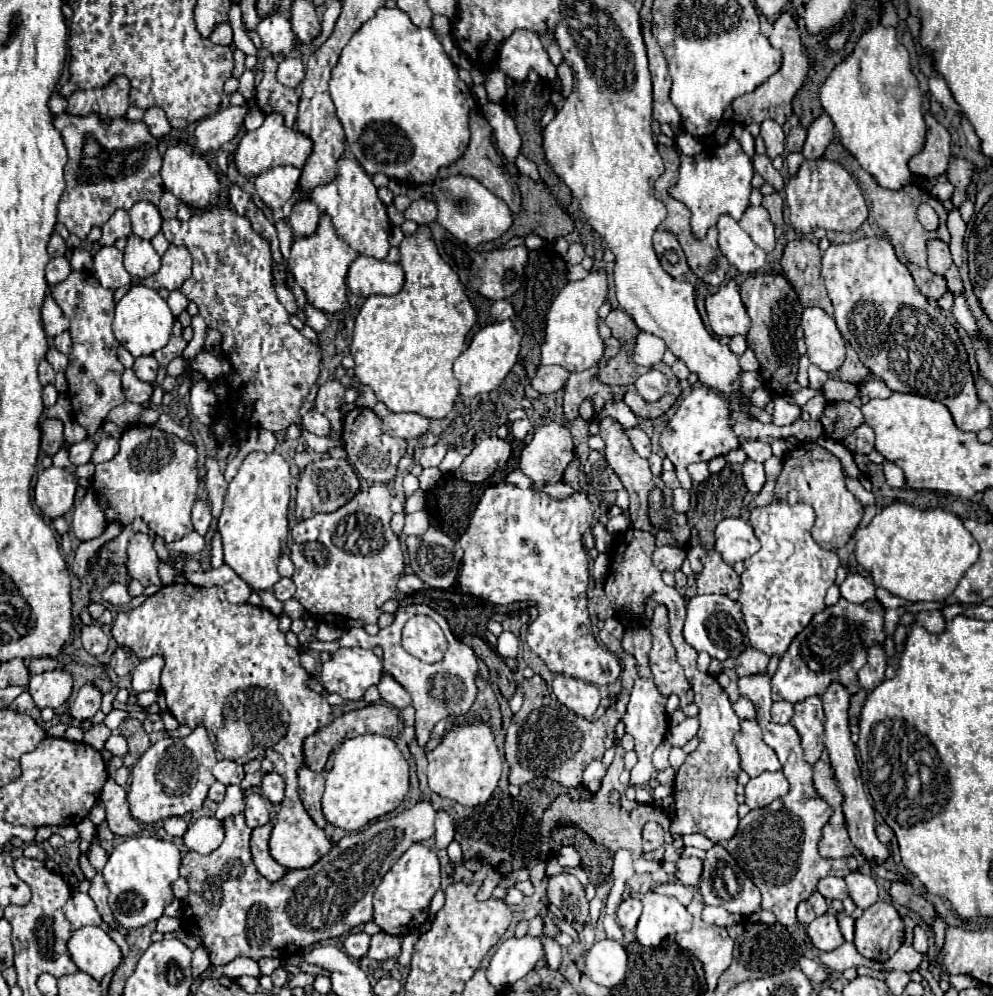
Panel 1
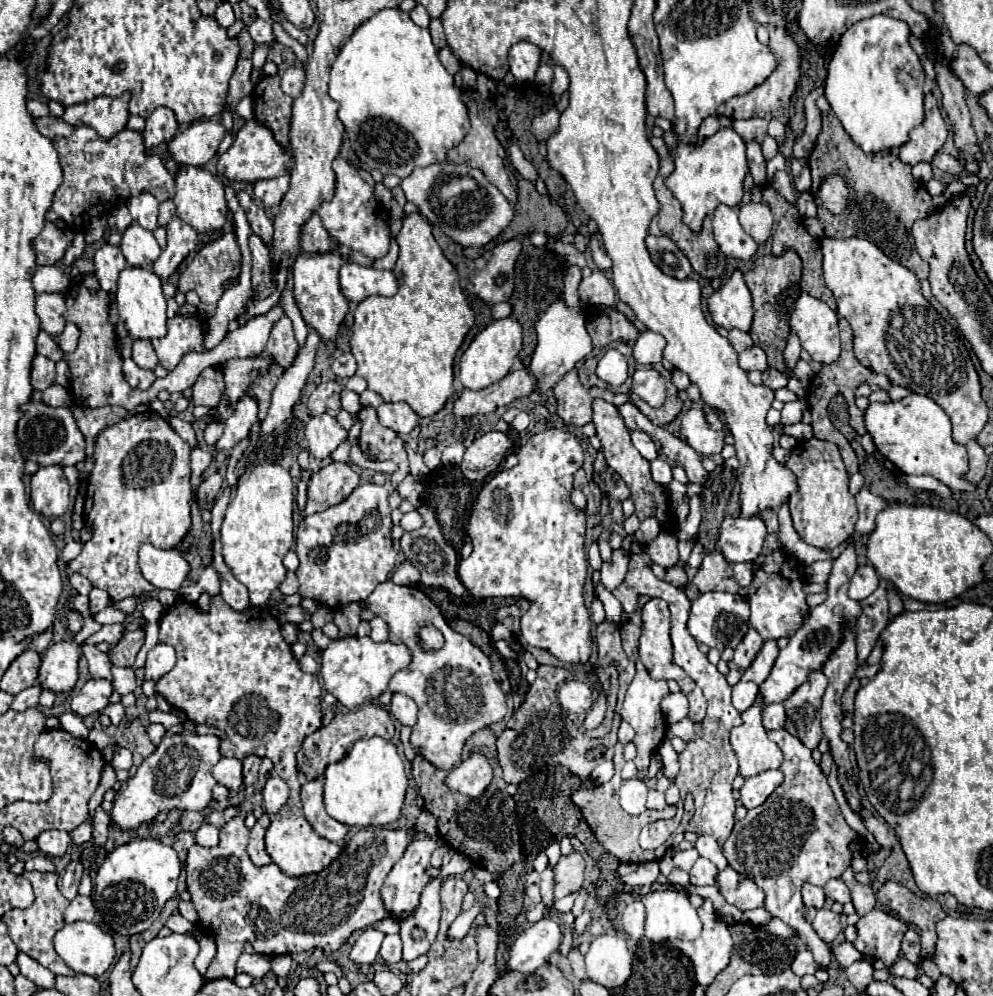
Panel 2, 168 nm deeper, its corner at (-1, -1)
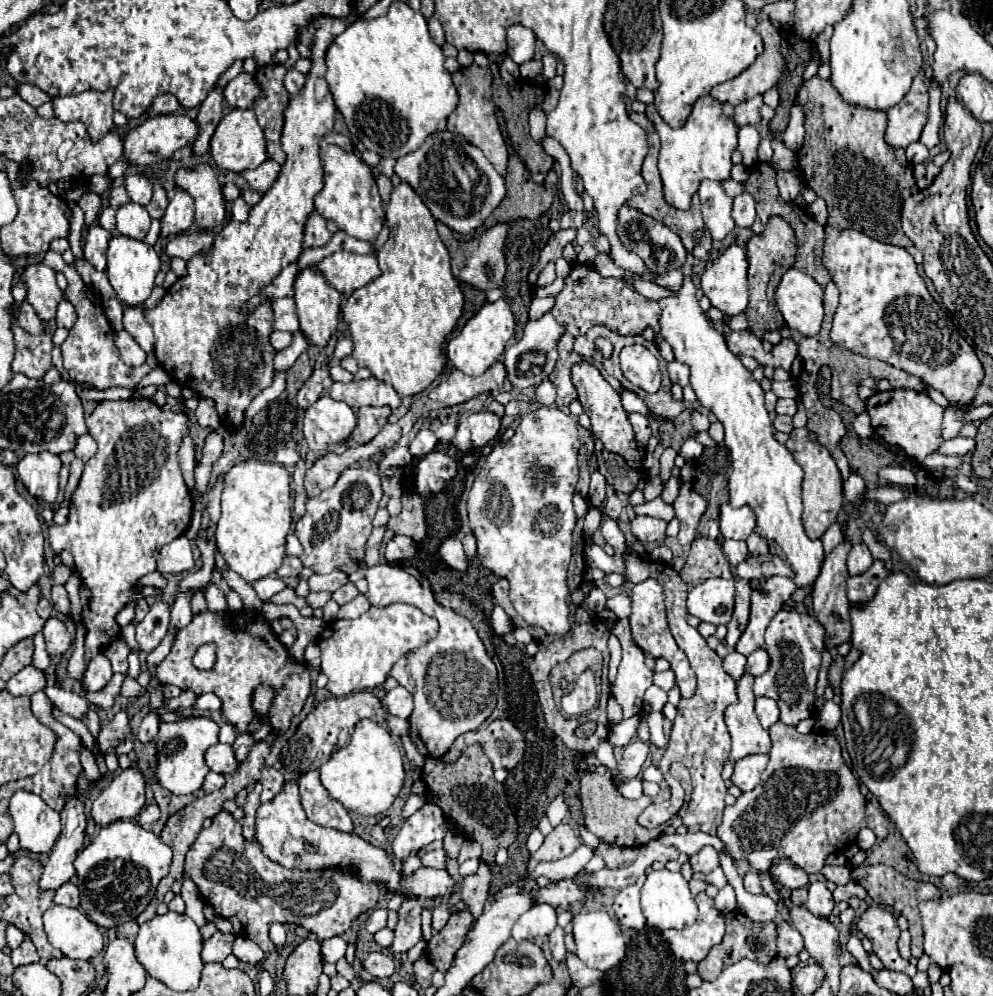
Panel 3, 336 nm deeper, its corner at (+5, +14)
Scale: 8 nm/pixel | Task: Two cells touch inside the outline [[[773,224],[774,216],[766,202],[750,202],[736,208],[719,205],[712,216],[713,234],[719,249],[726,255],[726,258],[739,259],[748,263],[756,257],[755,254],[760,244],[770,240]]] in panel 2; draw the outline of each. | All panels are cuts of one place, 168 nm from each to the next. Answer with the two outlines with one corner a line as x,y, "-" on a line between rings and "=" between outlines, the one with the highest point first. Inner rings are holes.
766,202
746,203
738,207
738,220
742,229
751,235
755,242
763,244
770,240
774,216
=
719,205
713,212
712,229
715,242
726,258
751,263
760,244
748,235
738,220
738,207

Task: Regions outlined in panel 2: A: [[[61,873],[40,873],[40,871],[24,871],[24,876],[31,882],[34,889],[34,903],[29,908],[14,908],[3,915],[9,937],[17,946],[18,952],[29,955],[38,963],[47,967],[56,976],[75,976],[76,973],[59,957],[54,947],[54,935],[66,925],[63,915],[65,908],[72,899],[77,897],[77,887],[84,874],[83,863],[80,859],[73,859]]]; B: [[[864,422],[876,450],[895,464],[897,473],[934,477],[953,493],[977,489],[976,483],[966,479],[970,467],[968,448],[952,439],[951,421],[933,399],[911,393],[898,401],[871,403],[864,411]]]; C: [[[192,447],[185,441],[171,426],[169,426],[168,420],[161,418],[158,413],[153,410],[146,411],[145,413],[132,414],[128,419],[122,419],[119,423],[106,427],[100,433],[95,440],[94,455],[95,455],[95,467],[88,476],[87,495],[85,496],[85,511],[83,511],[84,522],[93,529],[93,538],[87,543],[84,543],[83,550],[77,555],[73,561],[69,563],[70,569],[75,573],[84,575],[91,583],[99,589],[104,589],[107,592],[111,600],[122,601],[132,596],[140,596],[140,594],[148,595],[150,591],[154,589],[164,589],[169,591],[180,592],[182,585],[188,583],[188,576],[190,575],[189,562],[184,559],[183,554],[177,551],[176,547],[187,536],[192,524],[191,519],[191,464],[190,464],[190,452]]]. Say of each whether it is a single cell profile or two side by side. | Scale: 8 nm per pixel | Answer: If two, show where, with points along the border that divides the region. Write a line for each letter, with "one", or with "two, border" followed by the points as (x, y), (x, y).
A: two, border (58, 875), (58, 890), (70, 901)
B: one
C: two, border (175, 548), (159, 548), (150, 542), (143, 542), (138, 547), (138, 569), (155, 588)

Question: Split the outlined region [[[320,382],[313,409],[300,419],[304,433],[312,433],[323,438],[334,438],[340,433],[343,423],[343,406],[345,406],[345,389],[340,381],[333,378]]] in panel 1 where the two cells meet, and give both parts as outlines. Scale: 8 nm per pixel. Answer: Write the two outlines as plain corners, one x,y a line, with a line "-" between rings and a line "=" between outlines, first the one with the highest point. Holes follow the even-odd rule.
333,378
324,380
328,382
323,382
323,380
320,382
318,396
314,401
313,409
316,409
320,414
324,414
330,420
332,428
330,438
334,438
340,433
340,426
343,423
346,387
=
316,409
306,412
300,421
300,427
304,433
312,433
319,437
330,438
332,430
331,422
324,414
320,414

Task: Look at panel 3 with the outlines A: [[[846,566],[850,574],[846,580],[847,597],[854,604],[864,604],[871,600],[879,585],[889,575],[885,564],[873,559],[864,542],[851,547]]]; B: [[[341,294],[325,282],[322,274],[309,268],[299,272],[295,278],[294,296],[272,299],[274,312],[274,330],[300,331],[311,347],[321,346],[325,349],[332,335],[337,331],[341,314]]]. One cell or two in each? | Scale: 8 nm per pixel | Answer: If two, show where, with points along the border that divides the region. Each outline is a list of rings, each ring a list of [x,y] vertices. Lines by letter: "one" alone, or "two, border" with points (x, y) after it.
A: two, border (874, 559), (865, 571), (849, 575)
B: two, border (293, 297), (296, 314), (299, 330)

